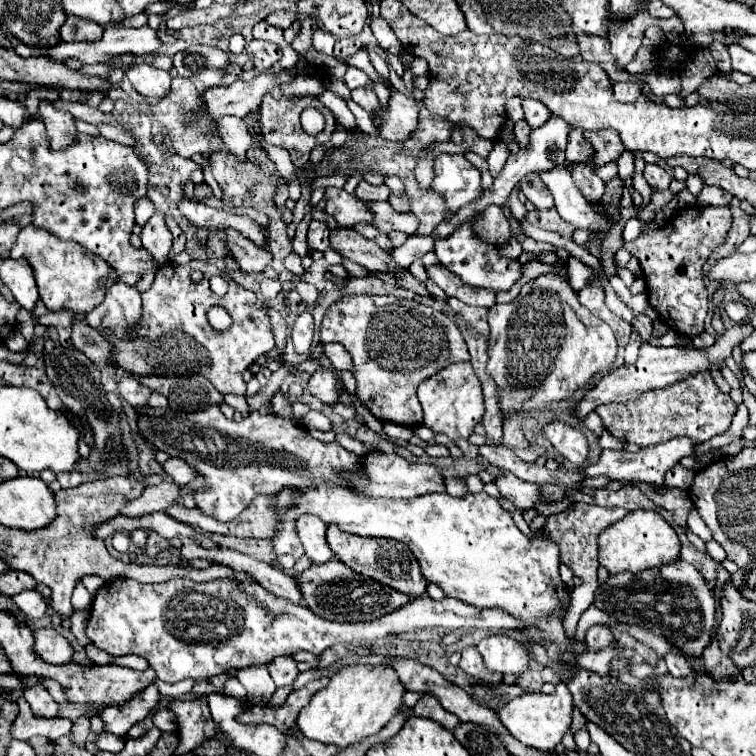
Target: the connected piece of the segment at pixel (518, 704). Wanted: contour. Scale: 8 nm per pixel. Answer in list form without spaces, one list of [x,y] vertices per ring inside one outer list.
[[[559,683],[555,693],[551,695],[523,693],[511,699],[497,711],[497,717],[507,727],[507,731],[523,745],[529,745],[539,751],[553,751],[555,745],[561,743],[561,737],[571,727],[571,711],[573,711],[573,695],[569,693],[565,683]]]

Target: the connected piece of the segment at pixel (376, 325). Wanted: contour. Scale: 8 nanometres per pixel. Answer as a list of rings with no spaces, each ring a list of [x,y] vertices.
[[[345,295],[327,309],[321,325],[319,339],[323,343],[339,341],[347,347],[355,363],[357,395],[369,407],[369,411],[385,421],[393,421],[405,427],[417,427],[423,417],[421,403],[417,399],[417,387],[427,377],[439,373],[451,363],[469,361],[469,351],[459,327],[441,311],[427,307],[413,299],[397,299],[393,295]]]

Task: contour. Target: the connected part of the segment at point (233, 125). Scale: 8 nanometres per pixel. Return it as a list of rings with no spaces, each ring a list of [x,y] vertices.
[[[221,117],[217,121],[217,135],[221,135],[229,153],[239,161],[245,159],[245,151],[253,145],[245,121],[239,117]]]

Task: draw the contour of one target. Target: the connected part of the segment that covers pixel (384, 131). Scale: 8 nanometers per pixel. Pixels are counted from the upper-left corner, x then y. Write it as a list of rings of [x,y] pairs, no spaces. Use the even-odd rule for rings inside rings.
[[[391,91],[389,111],[383,115],[383,125],[379,127],[381,137],[393,143],[405,141],[419,123],[419,107],[413,97]]]

